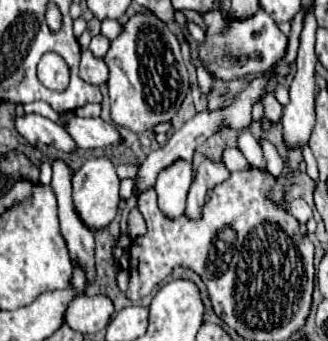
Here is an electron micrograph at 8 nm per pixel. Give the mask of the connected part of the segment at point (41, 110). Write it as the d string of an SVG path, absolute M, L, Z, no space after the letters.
M33 101L33 103L27 103L27 105L23 105L23 109L25 109L25 113L39 113L39 115L51 119L51 121L61 123L61 115L59 115L57 111L53 111L45 101Z

